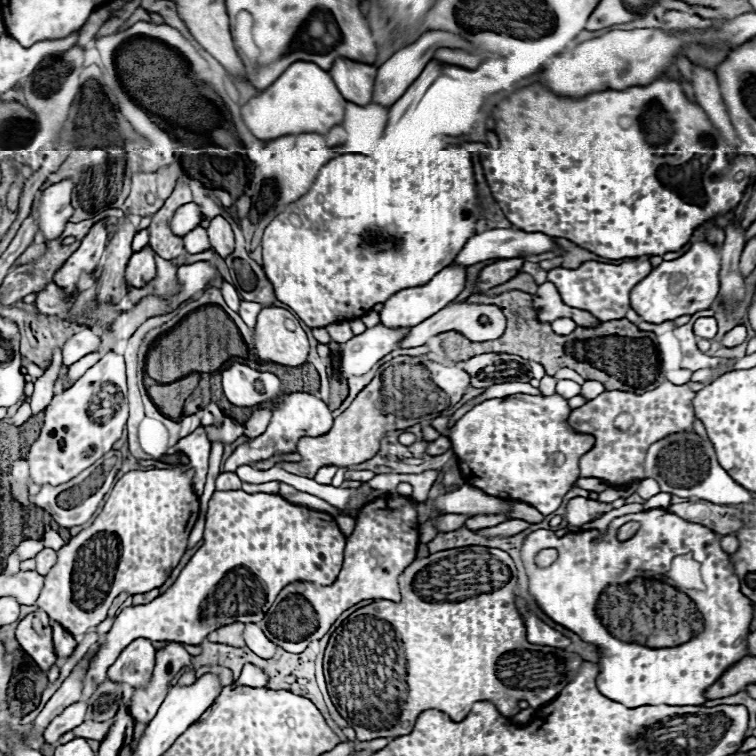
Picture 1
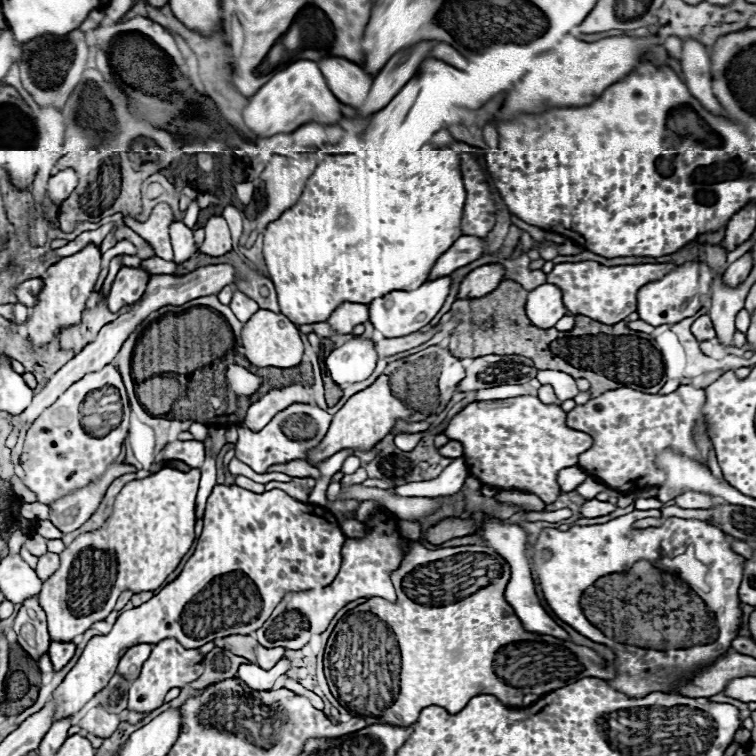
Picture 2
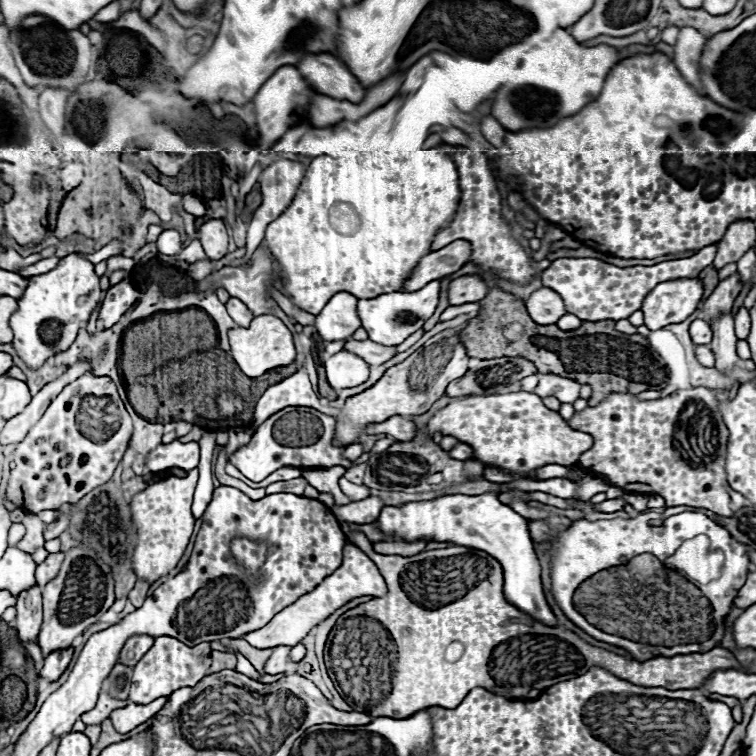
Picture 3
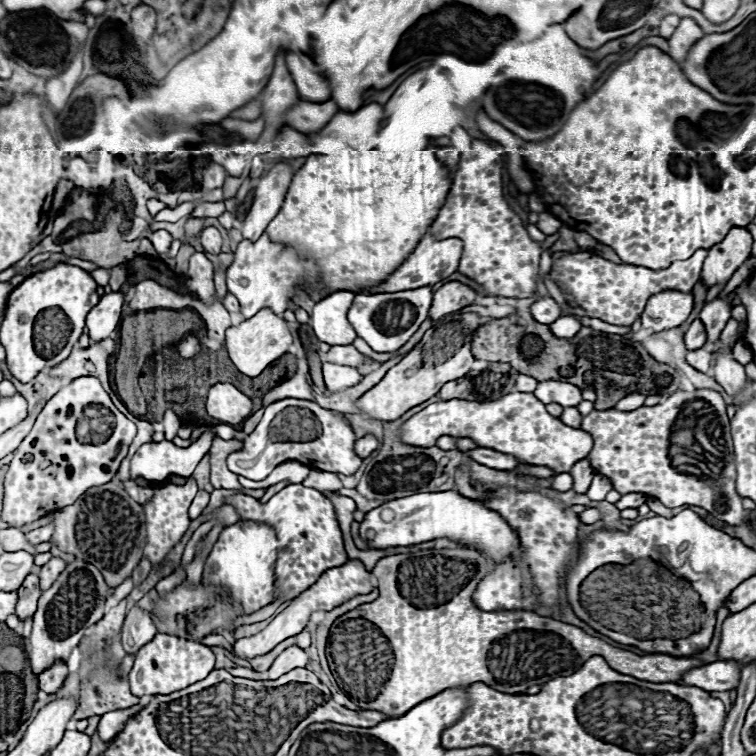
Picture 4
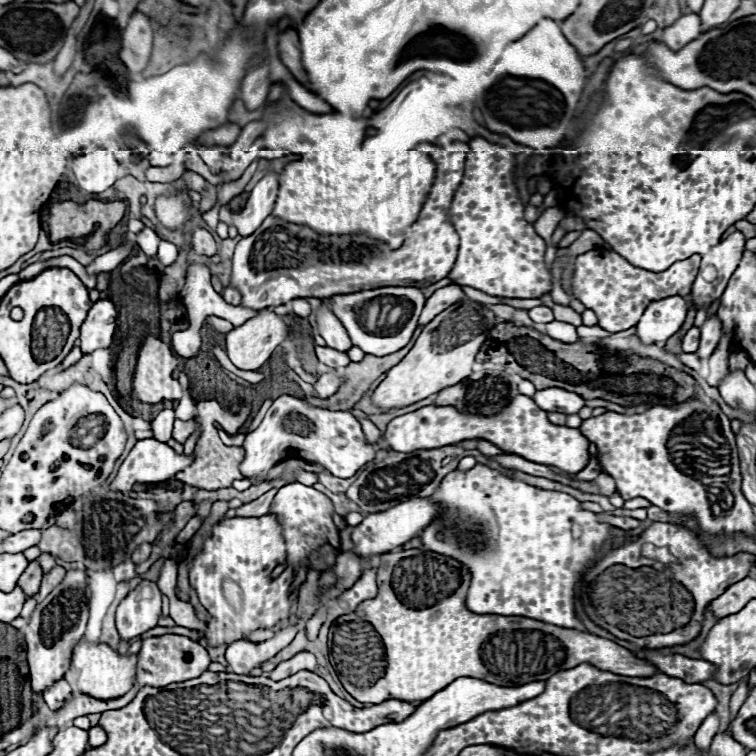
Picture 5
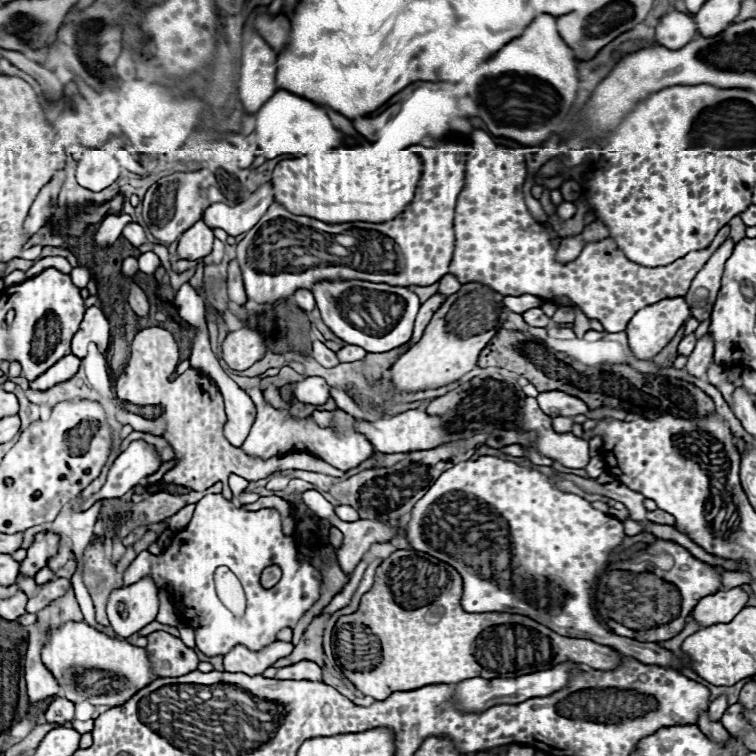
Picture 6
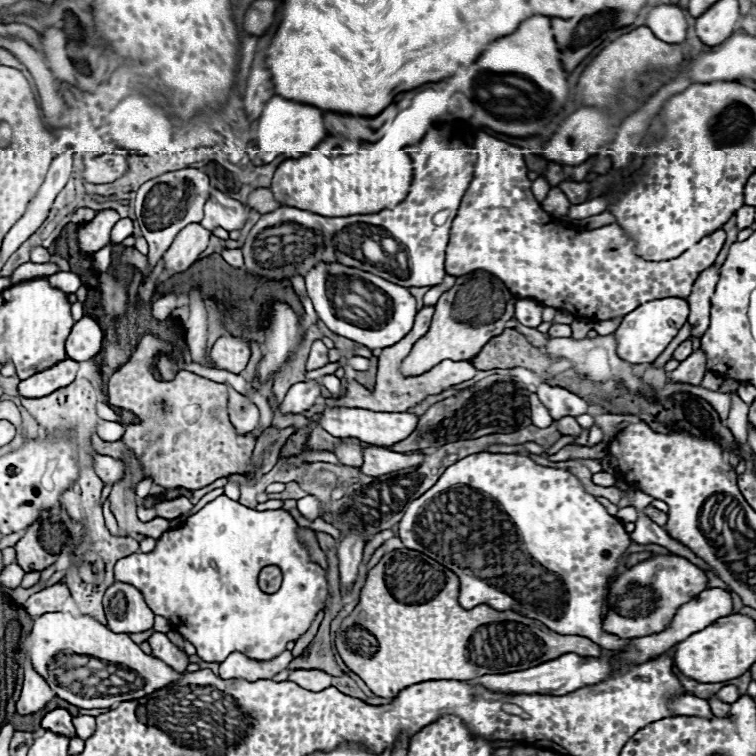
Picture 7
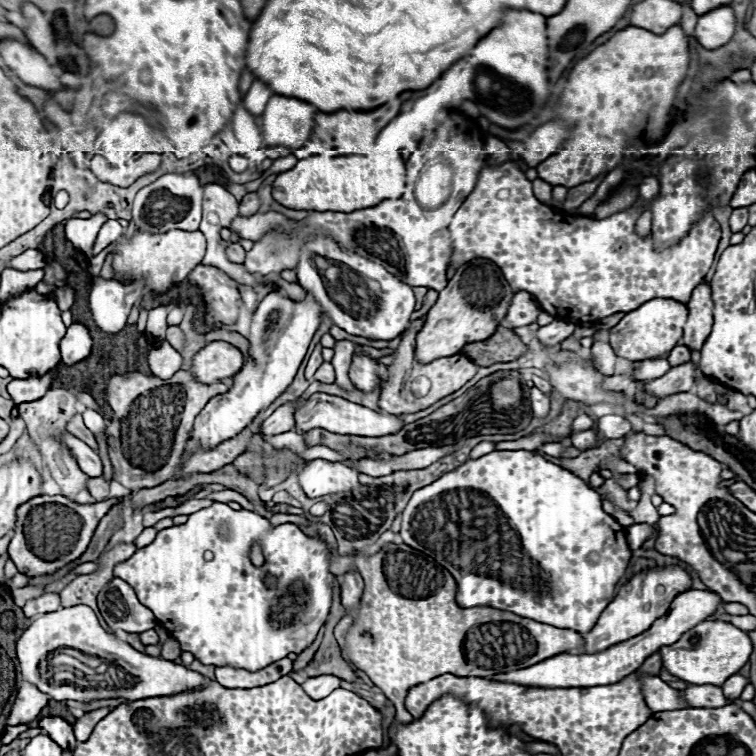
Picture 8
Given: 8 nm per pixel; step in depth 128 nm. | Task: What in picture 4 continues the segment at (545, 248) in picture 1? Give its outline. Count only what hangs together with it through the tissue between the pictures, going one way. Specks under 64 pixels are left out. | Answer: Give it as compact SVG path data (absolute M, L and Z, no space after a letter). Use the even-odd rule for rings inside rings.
M426 232L426 236L420 240L420 244L416 246L416 250L408 256L408 260L396 270L392 272L382 284L378 284L372 292L402 292L402 290L414 290L414 288L422 288L426 284L436 284L442 278L448 278L450 274L454 274L458 270L458 262L460 262L460 254L462 254L462 240L458 238L448 238L448 240L440 240L436 242L430 232Z

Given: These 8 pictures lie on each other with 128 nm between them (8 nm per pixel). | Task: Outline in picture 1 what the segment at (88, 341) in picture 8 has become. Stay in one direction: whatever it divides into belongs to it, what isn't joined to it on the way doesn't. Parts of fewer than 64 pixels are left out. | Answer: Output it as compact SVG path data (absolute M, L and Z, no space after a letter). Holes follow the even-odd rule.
M146 246L140 252L136 252L126 268L126 284L134 288L142 288L146 282L150 282L156 276L156 262L154 262L156 252Z

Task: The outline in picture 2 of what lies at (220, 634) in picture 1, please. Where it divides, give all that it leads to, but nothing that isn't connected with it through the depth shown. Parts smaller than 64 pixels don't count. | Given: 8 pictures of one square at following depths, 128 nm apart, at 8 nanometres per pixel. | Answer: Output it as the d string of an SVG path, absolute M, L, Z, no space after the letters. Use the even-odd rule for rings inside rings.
M224 636L222 640L214 640L214 644L216 644L218 648L230 650L230 652L236 654L236 656L244 656L244 658L248 658L250 662L256 660L256 656L254 656L256 640L254 640L252 636Z

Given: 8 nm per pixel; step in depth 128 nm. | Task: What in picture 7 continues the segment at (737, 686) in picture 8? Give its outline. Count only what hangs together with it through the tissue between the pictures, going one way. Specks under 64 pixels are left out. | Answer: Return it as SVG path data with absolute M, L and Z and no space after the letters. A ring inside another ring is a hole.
M724 686L724 688L720 688L718 692L716 692L716 696L718 696L718 700L722 700L722 702L726 702L726 704L734 704L734 700L738 700L738 690L736 690L736 686Z

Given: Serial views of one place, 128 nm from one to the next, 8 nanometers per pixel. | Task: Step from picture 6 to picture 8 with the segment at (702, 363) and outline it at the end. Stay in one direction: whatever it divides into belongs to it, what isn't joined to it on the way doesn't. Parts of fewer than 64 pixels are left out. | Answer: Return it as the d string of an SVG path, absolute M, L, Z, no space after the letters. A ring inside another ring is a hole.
M690 360L686 364L670 368L664 376L660 376L656 380L650 380L646 384L646 390L650 394L658 396L658 398L670 396L670 394L676 394L676 392L688 392L696 384L694 374L696 374L696 366Z

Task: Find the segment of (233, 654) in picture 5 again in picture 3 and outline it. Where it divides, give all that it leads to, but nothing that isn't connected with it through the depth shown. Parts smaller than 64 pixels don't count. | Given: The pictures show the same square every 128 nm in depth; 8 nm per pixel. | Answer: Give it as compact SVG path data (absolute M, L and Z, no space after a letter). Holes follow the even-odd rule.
M346 544L344 546L344 562L342 562L342 566L332 576L328 576L312 592L300 596L294 604L290 604L284 610L280 610L264 628L250 632L244 638L254 648L260 648L260 650L276 648L276 646L296 646L296 644L300 644L306 638L306 634L314 626L318 626L322 620L326 620L334 610L338 610L346 602L350 602L354 598L360 598L360 596L376 596L376 598L382 598L382 596L386 596L386 592L388 592L386 582L380 576L376 564L358 546Z

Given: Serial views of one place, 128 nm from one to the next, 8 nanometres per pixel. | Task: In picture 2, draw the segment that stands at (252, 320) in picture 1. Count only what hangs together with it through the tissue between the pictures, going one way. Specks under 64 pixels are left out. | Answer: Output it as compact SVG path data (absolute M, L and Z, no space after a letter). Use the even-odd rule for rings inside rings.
M234 292L232 302L230 302L230 308L236 314L236 318L240 322L244 322L244 324L246 324L246 320L250 320L250 316L254 312L258 312L258 304L254 300L250 300L248 296L244 296L242 292Z

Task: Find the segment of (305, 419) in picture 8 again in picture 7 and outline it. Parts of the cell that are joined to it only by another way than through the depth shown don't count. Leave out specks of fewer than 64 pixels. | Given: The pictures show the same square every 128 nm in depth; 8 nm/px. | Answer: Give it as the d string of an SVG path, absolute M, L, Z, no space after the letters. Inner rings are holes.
M326 408L322 412L320 426L334 438L358 438L372 446L390 448L390 446L406 440L406 436L410 436L410 432L414 432L414 428L418 426L418 416L410 414L410 412L372 412L372 410L362 410L362 408Z

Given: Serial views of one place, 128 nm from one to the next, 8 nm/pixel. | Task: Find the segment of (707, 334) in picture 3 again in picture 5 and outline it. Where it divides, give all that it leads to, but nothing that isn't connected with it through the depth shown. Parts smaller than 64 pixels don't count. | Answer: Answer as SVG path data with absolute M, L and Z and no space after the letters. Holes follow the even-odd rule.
M692 326L692 328L686 332L684 340L682 340L682 350L688 352L688 354L692 354L692 352L698 350L698 344L700 344L700 328Z

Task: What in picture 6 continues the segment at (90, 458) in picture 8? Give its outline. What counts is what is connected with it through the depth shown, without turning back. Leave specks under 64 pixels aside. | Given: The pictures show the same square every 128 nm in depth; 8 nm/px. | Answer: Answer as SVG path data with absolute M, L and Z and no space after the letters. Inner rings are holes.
M134 440L112 464L108 478L99 492L81 503L83 511L89 509L100 499L120 498L128 490L132 490L138 482L146 480L160 468L162 460L158 450L144 442Z

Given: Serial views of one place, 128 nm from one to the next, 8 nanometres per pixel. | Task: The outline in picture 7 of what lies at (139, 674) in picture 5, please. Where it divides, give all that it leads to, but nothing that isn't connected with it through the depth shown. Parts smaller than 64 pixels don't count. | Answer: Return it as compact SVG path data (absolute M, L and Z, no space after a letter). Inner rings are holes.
M154 632L150 638L148 638L150 646L152 646L152 652L154 656L158 656L160 660L164 660L166 664L170 664L170 668L174 668L176 672L186 672L190 660L188 660L188 654L184 650L180 650L176 644L172 644L168 640L166 634L162 632Z

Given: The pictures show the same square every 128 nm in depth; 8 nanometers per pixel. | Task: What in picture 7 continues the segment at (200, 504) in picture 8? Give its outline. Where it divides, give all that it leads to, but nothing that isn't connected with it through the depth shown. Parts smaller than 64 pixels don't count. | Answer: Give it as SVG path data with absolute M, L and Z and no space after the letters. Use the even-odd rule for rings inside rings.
M184 496L174 498L174 500L160 500L160 502L154 504L156 514L158 514L158 516L164 516L166 520L174 520L174 518L178 518L180 514L188 512L190 508L192 508L192 502L190 502L188 498L184 498Z

